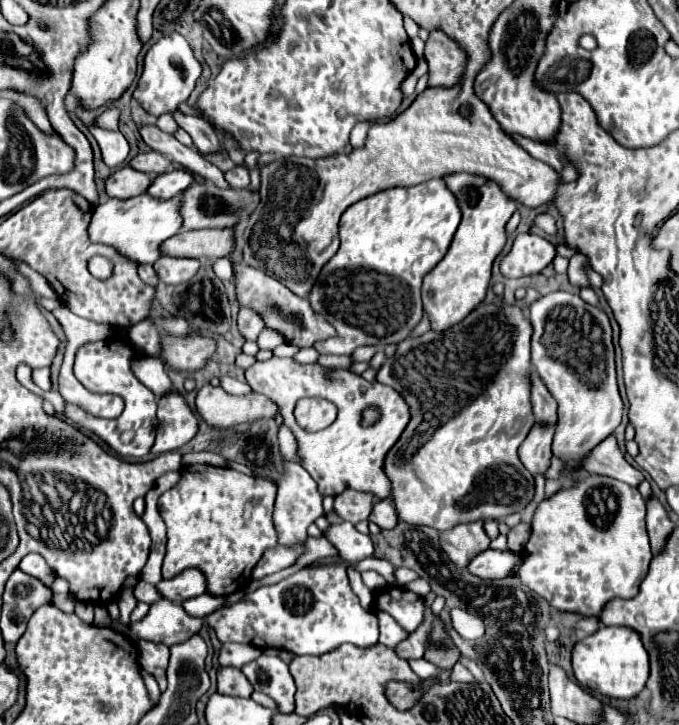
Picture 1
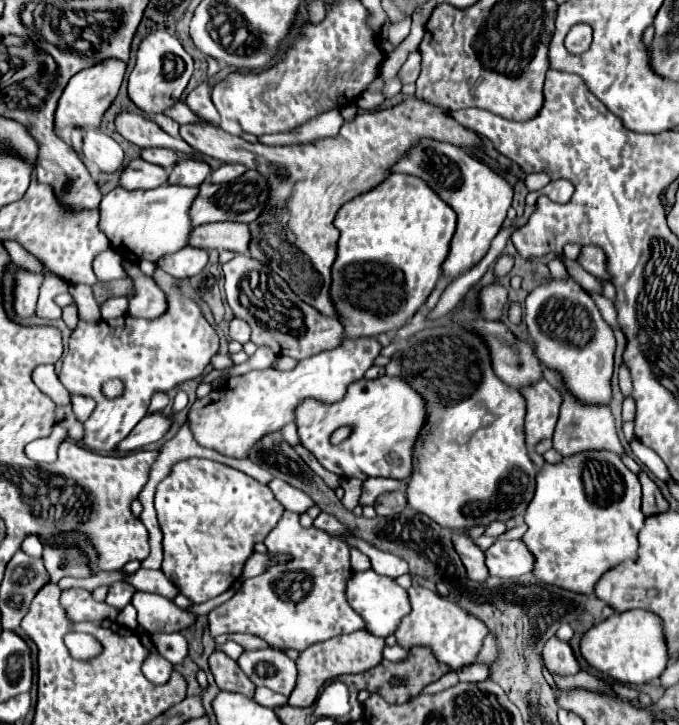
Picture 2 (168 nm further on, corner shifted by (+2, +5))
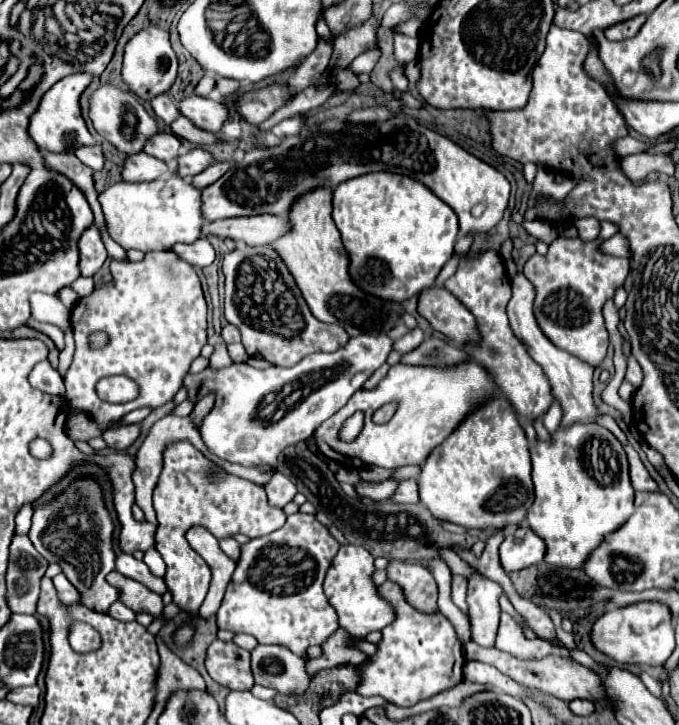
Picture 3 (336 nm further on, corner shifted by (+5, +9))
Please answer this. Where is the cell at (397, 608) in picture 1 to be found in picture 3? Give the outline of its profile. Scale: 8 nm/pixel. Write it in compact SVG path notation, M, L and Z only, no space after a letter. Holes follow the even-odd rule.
M345 545L339 549L337 557L333 559L327 577L325 577L325 595L329 599L329 603L335 607L337 615L339 615L339 625L345 627L353 637L365 637L371 631L381 631L385 625L391 625L395 615L393 605L389 605L389 601L385 601L379 595L377 585L373 583L373 557L357 545Z

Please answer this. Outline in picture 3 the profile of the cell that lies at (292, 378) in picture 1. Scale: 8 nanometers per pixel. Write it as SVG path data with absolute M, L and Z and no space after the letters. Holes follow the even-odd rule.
M475 361L455 365L453 369L413 367L399 363L389 369L385 379L375 389L359 389L353 393L343 409L339 409L333 417L329 417L329 421L323 421L315 429L313 437L319 453L343 467L363 469L375 465L397 469L405 465L421 465L429 451L437 447L459 425L459 421L473 411L473 407L479 407L485 399L489 399L489 393L495 393L495 389L497 387L489 379L489 373ZM387 403L397 405L395 415L387 423L373 423L373 413ZM355 411L363 411L365 427L353 443L341 443L337 439L337 431Z

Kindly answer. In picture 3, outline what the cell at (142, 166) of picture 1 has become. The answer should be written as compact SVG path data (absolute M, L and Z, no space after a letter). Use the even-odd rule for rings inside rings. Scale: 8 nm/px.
M157 133L145 143L143 151L151 157L157 157L157 159L169 163L169 161L177 159L179 147L181 147L181 143L173 133Z

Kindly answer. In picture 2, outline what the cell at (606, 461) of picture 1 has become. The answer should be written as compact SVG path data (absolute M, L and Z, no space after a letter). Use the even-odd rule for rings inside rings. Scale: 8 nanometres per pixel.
M544 367L544 379L556 387L562 395L562 407L560 407L560 419L556 423L556 429L554 429L554 449L562 455L562 457L568 457L568 455L574 455L574 453L582 453L582 451L588 451L588 449L612 449L614 453L622 455L622 445L620 445L620 439L616 435L616 427L614 427L614 417L608 409L608 405L584 405L584 401L576 399L572 393L568 393L568 389L564 387L564 379L558 371L554 369L548 369Z

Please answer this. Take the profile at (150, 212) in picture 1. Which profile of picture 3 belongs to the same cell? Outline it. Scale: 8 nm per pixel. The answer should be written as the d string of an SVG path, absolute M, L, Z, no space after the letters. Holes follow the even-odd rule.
M181 177L153 183L117 183L105 193L99 193L99 203L105 215L107 233L125 251L139 249L143 253L165 251L175 243L193 243L201 237L201 191Z

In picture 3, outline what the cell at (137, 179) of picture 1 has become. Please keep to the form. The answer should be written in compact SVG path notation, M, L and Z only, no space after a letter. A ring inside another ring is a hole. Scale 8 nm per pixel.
M141 151L141 153L129 155L125 159L121 177L123 177L123 181L129 181L129 183L141 183L141 181L155 181L165 171L167 171L167 165L163 161Z

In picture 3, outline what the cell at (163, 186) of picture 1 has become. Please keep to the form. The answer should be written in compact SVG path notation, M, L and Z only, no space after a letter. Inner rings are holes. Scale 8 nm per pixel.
M197 147L197 149L191 149L191 151L187 151L185 155L181 155L179 157L179 167L177 167L177 175L179 177L195 177L197 173L201 173L203 169L207 169L209 167L209 159L211 159L211 155L207 153L207 151L203 151L201 147Z

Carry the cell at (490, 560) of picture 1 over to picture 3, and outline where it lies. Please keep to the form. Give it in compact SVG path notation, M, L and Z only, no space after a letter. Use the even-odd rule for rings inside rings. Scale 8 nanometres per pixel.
M517 527L513 533L507 533L499 547L499 561L507 573L541 563L543 555L545 543L529 527Z

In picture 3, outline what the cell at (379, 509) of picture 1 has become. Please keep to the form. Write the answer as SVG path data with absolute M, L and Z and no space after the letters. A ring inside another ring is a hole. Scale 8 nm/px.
M409 479L409 481L401 481L391 497L395 503L417 503L419 495L417 495L417 481Z

